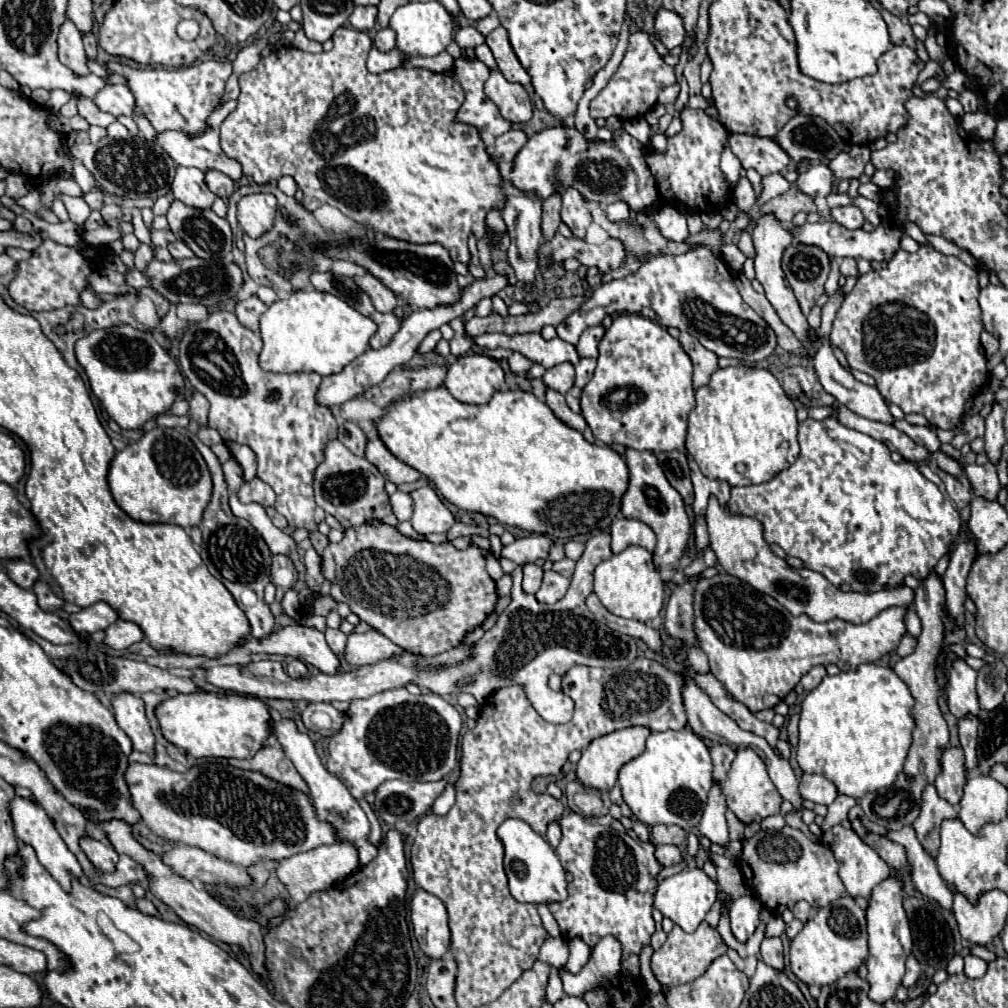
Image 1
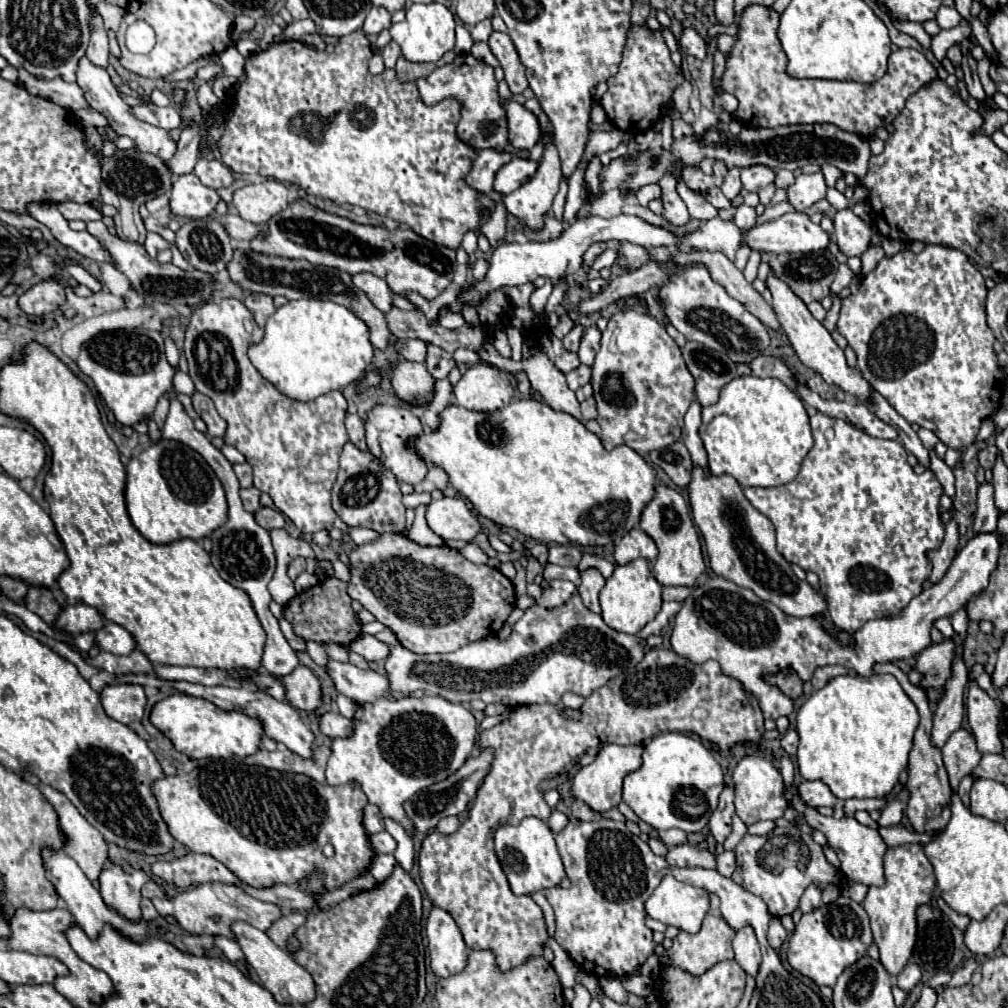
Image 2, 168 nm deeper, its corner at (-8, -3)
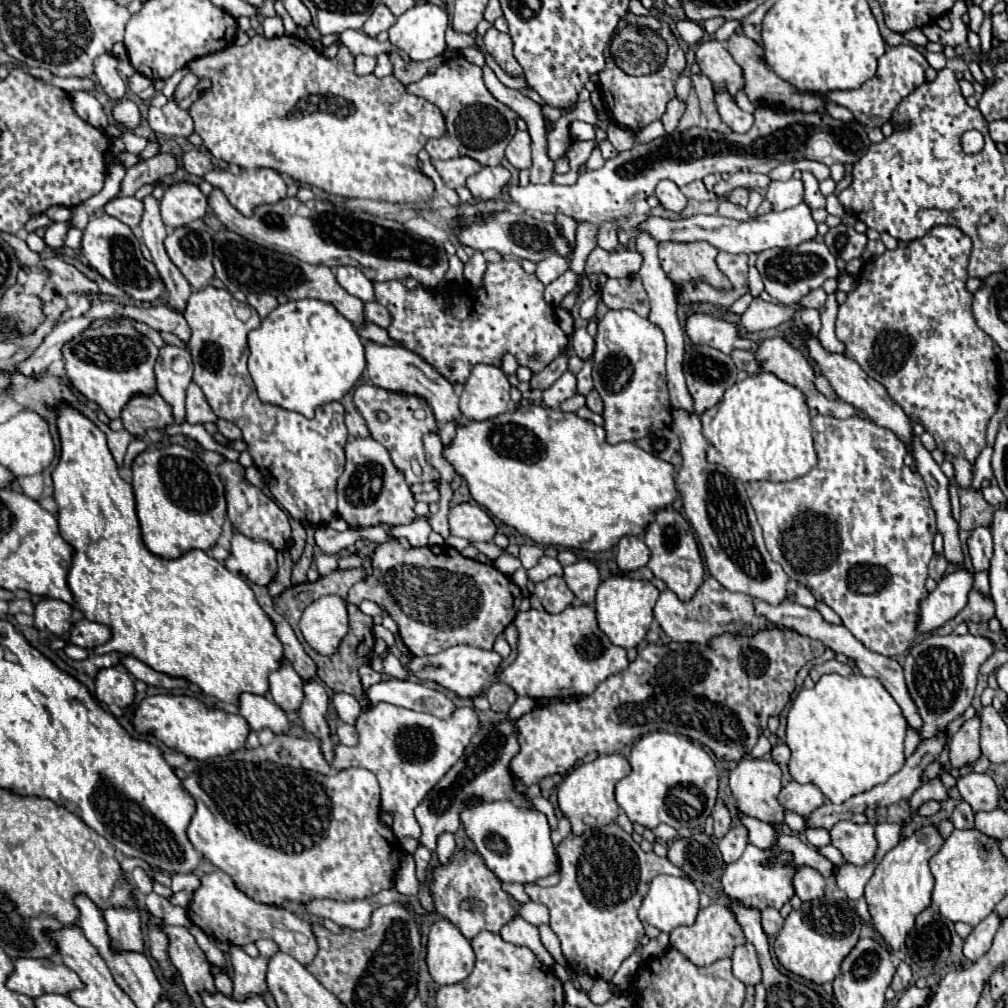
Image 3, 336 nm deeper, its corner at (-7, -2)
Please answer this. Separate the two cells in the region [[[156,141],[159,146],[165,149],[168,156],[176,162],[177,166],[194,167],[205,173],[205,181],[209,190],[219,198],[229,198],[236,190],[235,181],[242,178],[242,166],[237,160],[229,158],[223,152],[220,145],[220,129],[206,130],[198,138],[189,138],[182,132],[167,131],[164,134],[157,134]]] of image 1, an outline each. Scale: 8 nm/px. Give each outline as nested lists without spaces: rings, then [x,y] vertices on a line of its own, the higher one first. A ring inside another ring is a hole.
[[[220,129],[206,130],[194,139],[176,131],[158,133],[156,137],[157,144],[165,149],[177,166],[194,167],[203,173],[216,170],[233,181],[242,178],[241,164],[226,156],[221,149]]]
[[[210,170],[205,173],[205,181],[209,186],[209,190],[222,199],[229,198],[236,190],[235,181],[216,170]]]

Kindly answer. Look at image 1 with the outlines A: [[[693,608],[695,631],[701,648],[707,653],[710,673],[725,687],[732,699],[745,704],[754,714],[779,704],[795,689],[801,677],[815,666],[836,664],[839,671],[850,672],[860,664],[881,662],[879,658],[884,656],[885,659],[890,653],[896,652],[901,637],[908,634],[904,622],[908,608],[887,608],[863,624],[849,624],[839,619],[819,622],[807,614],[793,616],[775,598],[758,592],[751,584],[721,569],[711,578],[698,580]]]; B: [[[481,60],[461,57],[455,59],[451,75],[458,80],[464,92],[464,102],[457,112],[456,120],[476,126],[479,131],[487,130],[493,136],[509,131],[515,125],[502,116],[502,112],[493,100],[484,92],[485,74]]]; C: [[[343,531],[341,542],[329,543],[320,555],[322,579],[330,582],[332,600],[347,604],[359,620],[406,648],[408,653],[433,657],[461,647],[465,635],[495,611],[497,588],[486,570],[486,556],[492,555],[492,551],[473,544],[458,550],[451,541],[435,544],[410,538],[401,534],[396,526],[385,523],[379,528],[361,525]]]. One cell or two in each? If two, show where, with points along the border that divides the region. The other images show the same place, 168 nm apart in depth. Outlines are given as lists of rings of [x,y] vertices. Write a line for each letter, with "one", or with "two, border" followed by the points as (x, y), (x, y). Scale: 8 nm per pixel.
A: one
B: one
C: one

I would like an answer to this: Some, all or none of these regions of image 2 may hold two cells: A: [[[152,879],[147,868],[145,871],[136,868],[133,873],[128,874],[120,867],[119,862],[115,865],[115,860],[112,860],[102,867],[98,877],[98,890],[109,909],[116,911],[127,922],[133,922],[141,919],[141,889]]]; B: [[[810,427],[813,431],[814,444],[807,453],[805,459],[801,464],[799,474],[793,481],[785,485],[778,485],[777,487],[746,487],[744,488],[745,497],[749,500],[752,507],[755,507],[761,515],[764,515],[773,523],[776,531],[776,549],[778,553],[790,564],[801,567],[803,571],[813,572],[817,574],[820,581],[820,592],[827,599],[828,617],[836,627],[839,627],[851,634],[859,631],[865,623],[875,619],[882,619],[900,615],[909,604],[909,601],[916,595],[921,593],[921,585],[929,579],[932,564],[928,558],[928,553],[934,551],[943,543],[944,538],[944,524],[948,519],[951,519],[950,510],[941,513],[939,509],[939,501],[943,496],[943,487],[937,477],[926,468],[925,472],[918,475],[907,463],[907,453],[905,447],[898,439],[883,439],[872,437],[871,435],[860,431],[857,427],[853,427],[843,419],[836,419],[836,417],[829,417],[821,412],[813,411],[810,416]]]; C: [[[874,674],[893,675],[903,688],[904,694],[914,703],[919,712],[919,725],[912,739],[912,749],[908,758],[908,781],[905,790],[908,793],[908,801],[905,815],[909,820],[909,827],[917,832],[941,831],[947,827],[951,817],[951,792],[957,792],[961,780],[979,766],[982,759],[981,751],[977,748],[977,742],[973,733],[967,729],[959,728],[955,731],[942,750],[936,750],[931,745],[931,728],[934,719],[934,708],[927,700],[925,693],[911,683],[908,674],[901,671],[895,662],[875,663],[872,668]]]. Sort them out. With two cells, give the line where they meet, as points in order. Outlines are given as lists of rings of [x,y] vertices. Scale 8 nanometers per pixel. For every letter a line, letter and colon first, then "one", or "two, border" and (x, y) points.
A: one
B: one
C: two, border (941, 750), (942, 763), (952, 791)

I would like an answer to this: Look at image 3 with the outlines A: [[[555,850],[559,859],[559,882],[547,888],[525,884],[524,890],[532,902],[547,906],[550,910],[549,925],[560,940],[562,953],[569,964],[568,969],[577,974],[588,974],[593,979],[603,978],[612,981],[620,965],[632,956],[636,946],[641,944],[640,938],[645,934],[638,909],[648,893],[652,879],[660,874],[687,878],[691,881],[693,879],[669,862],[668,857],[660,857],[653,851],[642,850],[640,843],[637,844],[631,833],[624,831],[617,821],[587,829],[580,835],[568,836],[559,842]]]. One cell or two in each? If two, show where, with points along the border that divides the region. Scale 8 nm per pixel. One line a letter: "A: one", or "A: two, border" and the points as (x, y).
A: one

